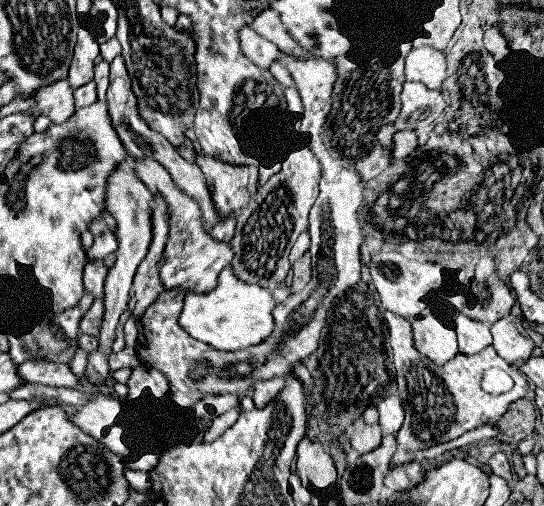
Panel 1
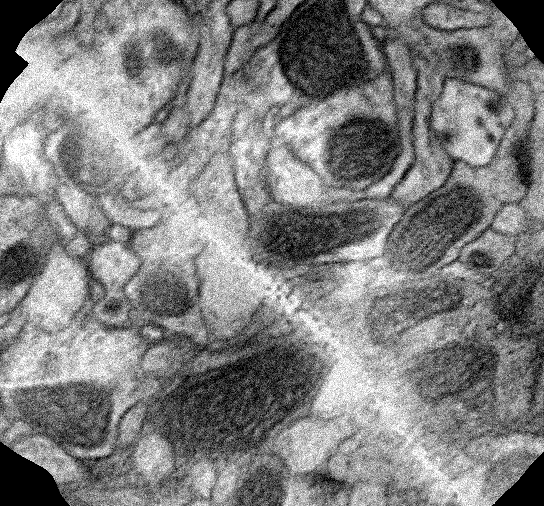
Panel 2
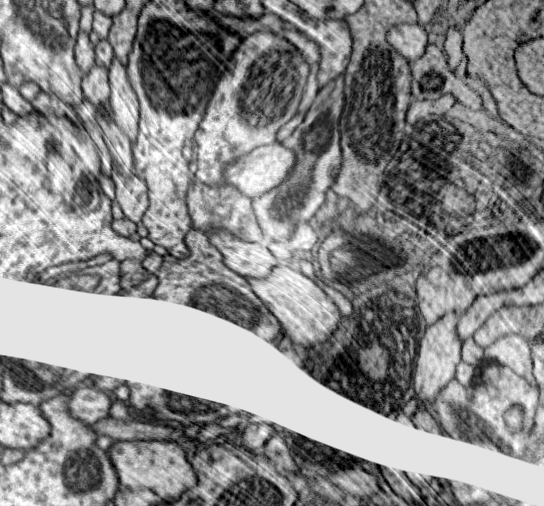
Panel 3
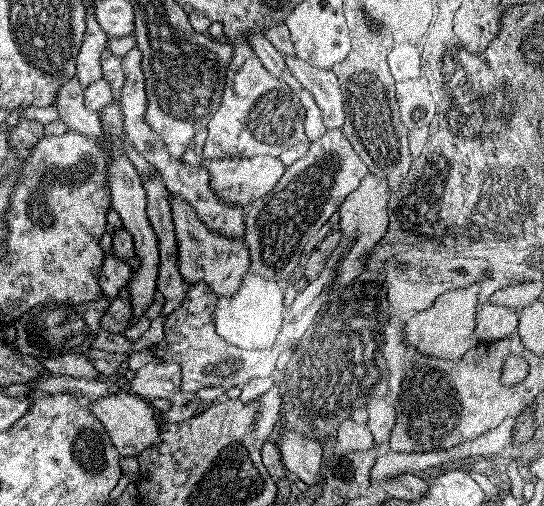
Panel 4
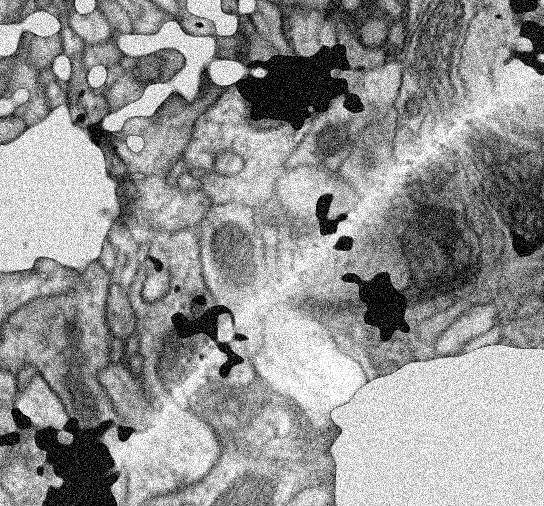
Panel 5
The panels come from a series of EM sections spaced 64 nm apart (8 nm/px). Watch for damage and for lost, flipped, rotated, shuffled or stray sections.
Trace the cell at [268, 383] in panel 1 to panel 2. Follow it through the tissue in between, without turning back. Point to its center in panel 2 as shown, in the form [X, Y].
[164, 359]

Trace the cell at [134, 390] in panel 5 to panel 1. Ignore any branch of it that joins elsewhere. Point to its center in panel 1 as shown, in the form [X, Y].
[56, 375]

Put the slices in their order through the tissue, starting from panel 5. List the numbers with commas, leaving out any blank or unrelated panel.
5, 3, 2, 4, 1

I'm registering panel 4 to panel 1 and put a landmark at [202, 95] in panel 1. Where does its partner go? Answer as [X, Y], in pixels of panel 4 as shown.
[220, 103]

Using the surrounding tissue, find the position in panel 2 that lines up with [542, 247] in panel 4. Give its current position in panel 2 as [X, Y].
[427, 429]

